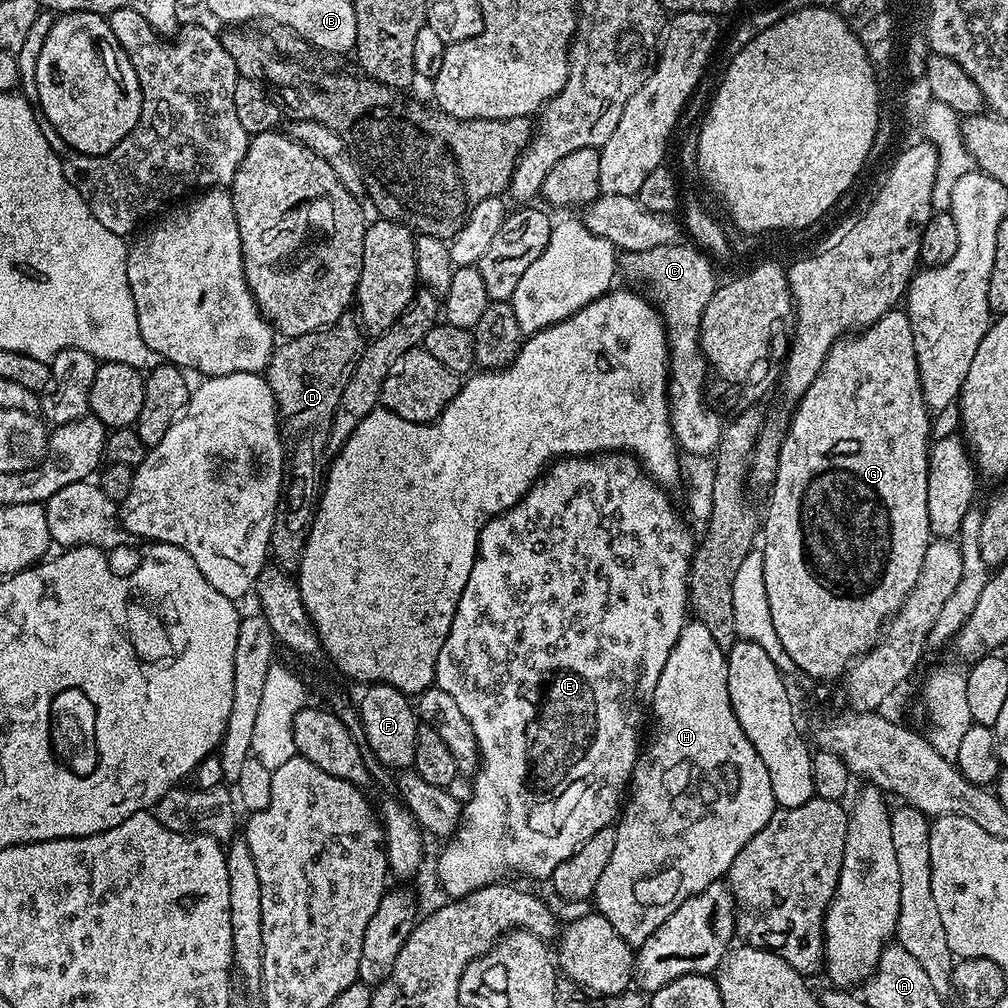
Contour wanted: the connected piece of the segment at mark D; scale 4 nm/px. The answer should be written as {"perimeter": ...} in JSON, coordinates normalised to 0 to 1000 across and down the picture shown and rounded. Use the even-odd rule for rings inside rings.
{"perimeter":[[[341,315],[316,329],[292,333],[281,340],[278,346],[271,348],[264,366],[264,376],[280,418],[286,471],[280,489],[284,502],[274,505],[268,552],[273,563],[290,569],[298,563],[300,546],[304,542],[304,534],[308,534],[313,513],[319,487],[319,461],[325,448],[327,423],[335,407],[335,395],[339,395],[339,387],[343,387],[347,371],[351,371],[351,363],[355,363],[361,351],[363,333],[356,320],[348,321],[345,315]]]}

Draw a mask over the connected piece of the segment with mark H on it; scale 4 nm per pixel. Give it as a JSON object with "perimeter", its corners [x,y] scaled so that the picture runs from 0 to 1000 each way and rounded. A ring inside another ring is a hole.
{"perimeter":[[[683,617],[680,618],[679,623],[675,626],[675,632],[669,641],[669,645],[665,645],[665,653],[661,653],[661,661],[657,661],[657,669],[653,673],[653,677],[646,684],[647,710],[651,713],[647,718],[647,731],[644,732],[643,739],[641,739],[640,742],[638,739],[637,745],[631,751],[631,759],[627,765],[627,773],[625,775],[625,789],[622,791],[621,797],[617,802],[617,809],[610,818],[611,830],[609,831],[609,847],[605,847],[605,856],[601,858],[601,863],[597,863],[597,871],[593,871],[593,879],[591,880],[589,890],[589,896],[591,896],[589,897],[590,904],[599,909],[601,915],[605,915],[605,919],[609,919],[609,923],[613,925],[615,930],[619,932],[622,937],[634,938],[637,935],[641,935],[641,931],[645,931],[645,927],[649,927],[649,923],[653,923],[653,919],[657,919],[657,915],[661,915],[661,911],[665,911],[665,907],[669,907],[669,903],[673,903],[673,899],[677,899],[677,895],[681,895],[681,891],[685,891],[688,887],[700,883],[700,879],[717,874],[722,868],[728,851],[732,851],[732,843],[736,843],[736,839],[740,839],[740,835],[751,832],[756,823],[756,819],[760,819],[760,815],[764,815],[764,812],[770,806],[771,798],[764,780],[764,769],[760,766],[760,759],[752,750],[752,745],[745,739],[744,733],[737,727],[736,721],[732,718],[732,712],[729,711],[728,704],[725,702],[724,688],[721,687],[721,659],[720,648],[712,641],[712,637],[708,637],[708,632],[704,629],[704,625],[700,625],[700,621],[696,621],[695,619]]]}

